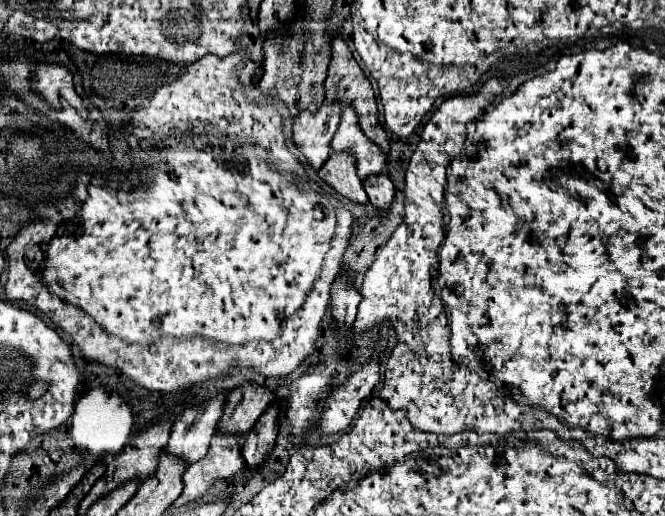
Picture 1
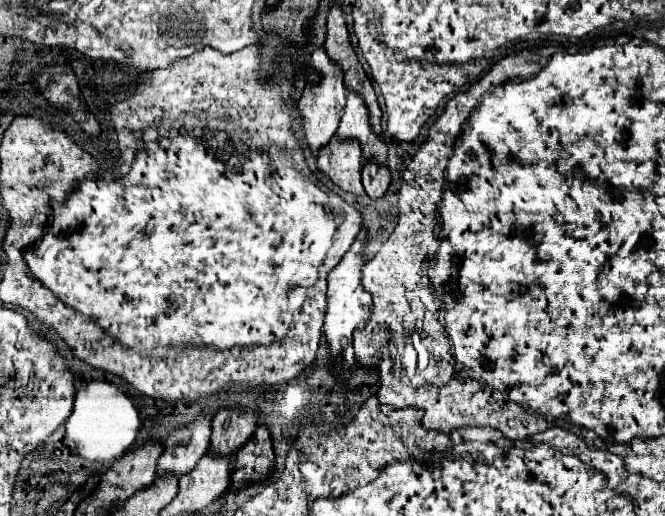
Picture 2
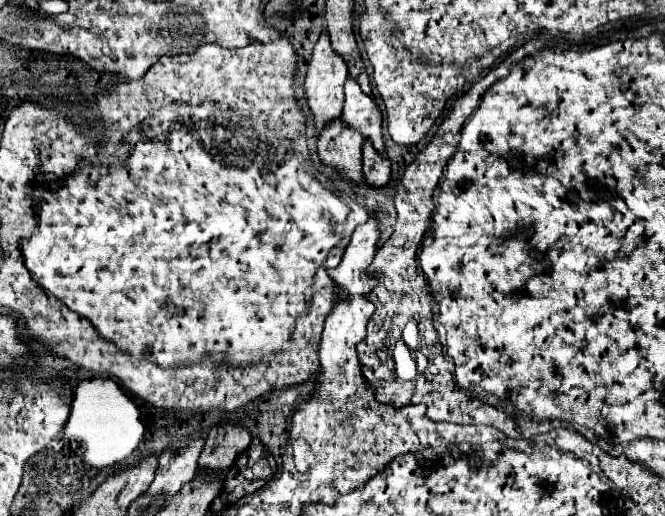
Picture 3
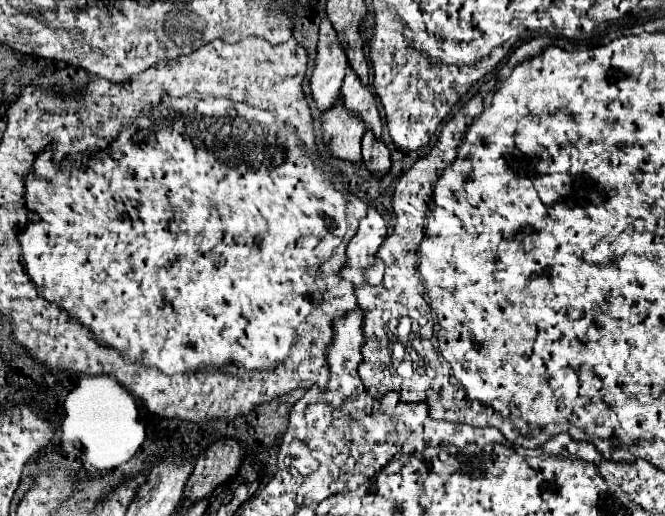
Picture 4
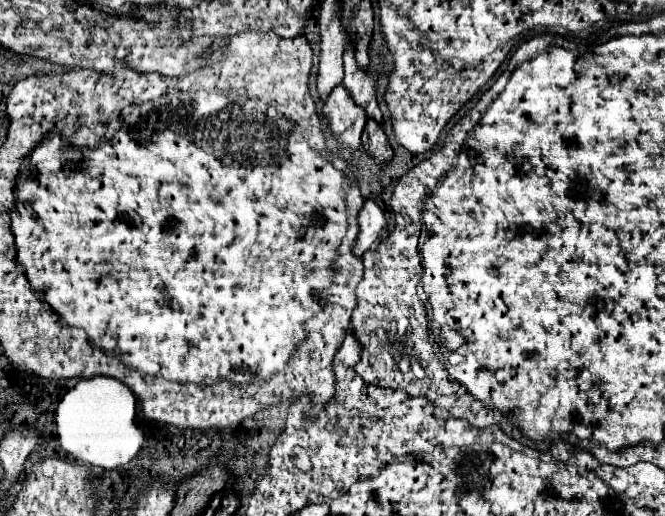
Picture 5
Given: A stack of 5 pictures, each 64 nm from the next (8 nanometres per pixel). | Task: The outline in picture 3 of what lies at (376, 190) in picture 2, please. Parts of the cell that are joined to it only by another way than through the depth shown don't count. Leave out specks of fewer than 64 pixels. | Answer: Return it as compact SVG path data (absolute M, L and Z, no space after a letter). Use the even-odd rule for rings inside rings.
M364 140L364 178L372 188L382 188L390 180L390 162L386 156L376 154L368 140Z

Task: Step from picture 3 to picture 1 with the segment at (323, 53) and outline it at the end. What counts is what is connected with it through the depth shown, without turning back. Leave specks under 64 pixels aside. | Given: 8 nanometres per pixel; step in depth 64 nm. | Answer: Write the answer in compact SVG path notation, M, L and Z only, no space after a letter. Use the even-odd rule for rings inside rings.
M322 104L316 114L302 112L294 118L292 144L302 152L314 172L322 168L322 162L330 156L330 138L334 136L340 122L342 106Z

